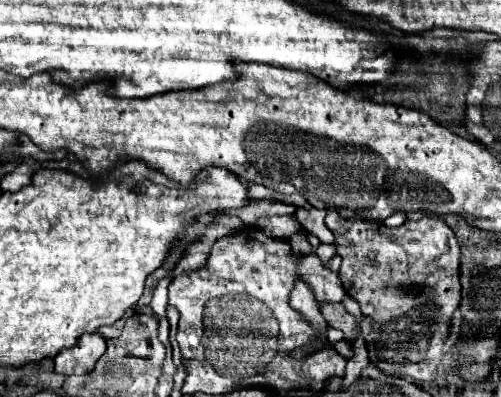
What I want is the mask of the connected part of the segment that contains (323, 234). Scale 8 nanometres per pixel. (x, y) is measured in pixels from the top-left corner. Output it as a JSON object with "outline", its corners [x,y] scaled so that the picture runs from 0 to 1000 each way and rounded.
{"outline":[[[595,521],[591,526],[591,552],[599,557],[599,567],[631,592],[639,607],[655,607],[655,612],[667,612],[667,592],[663,582],[647,567],[647,547],[651,547],[651,531],[639,531],[631,521],[619,521],[619,526],[607,526],[607,521]]]}

